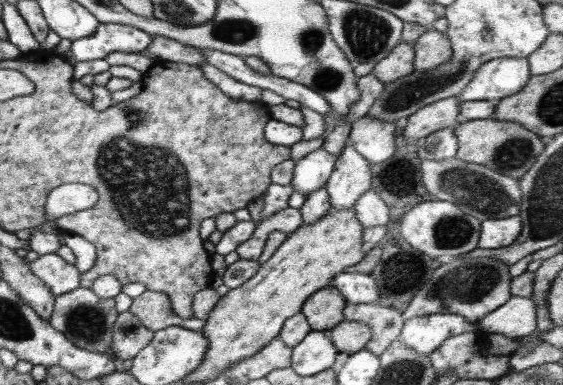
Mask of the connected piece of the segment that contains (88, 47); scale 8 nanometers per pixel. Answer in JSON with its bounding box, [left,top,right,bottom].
[71,23,152,61]

